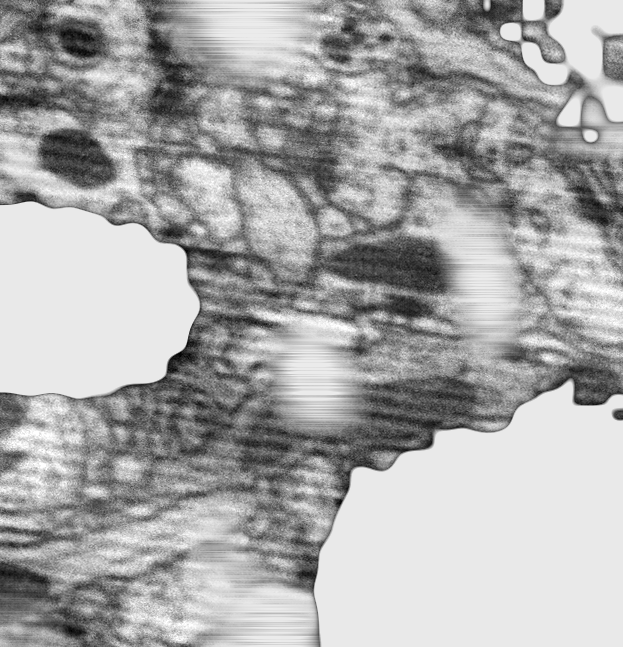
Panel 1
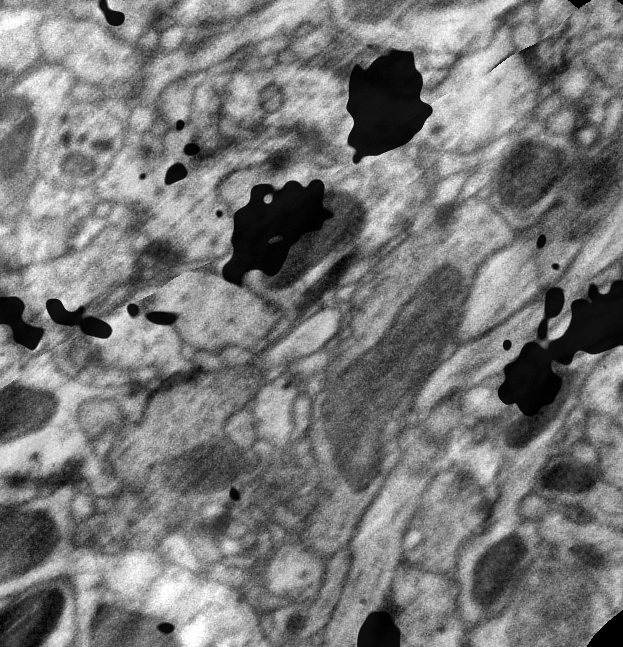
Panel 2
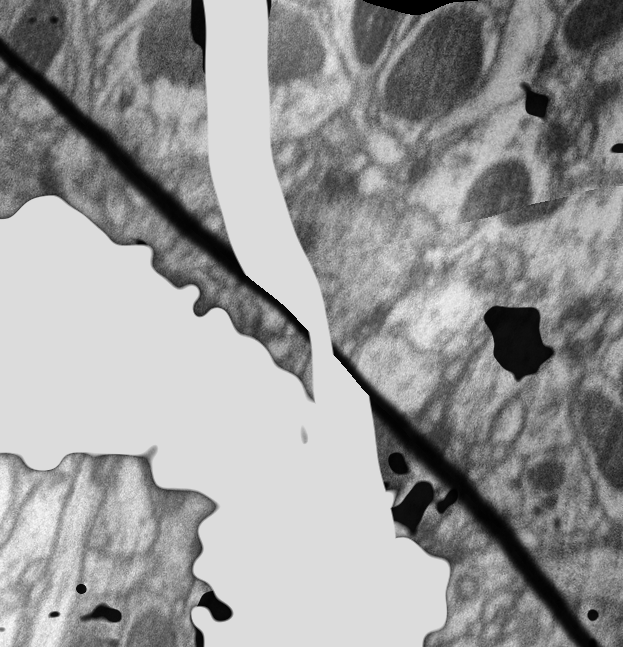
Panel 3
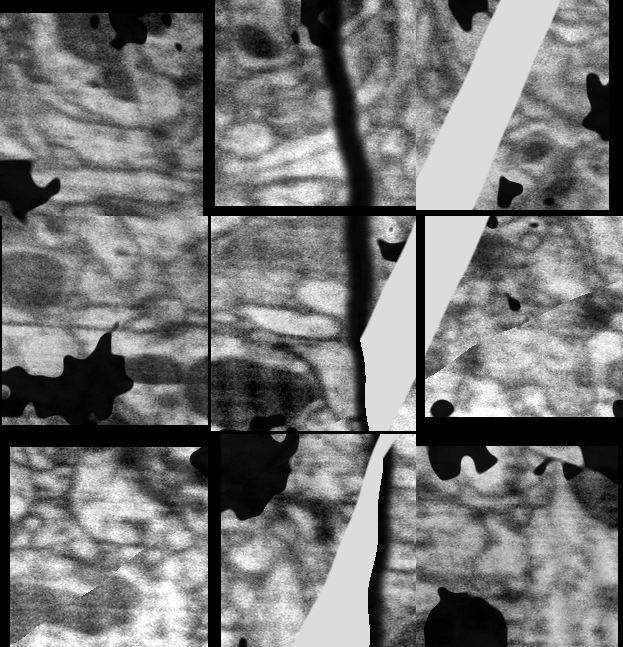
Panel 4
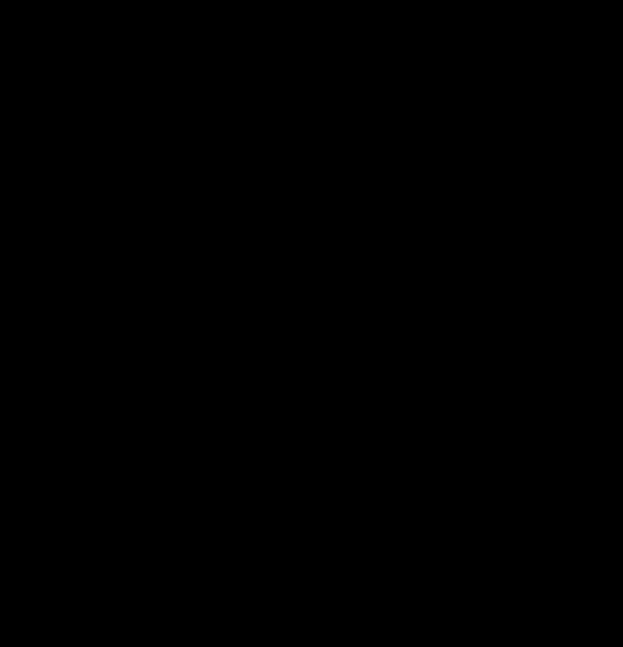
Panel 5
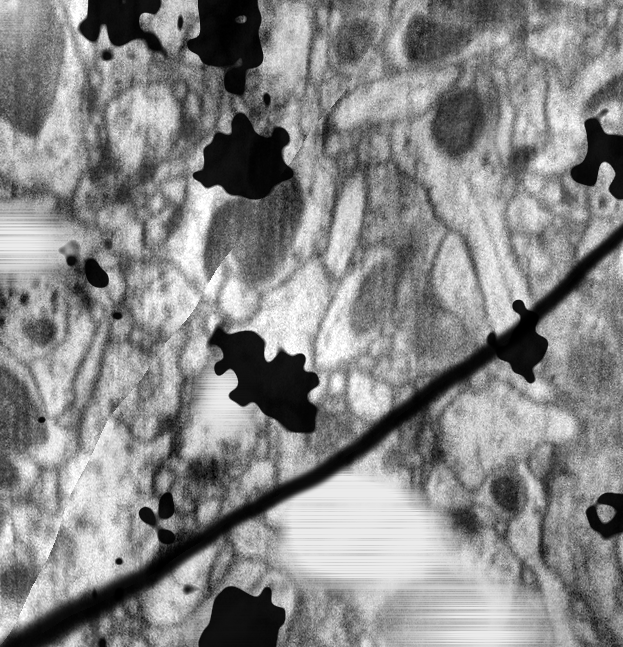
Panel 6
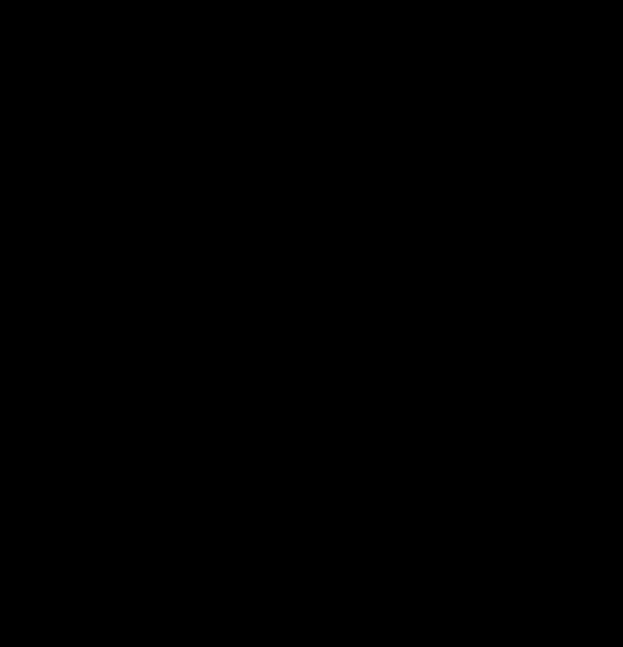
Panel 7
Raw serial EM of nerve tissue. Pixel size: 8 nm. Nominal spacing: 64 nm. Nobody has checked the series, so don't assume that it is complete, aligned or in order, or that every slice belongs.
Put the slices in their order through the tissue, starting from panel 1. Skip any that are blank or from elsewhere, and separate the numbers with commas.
1, 2, 3, 4, 6

